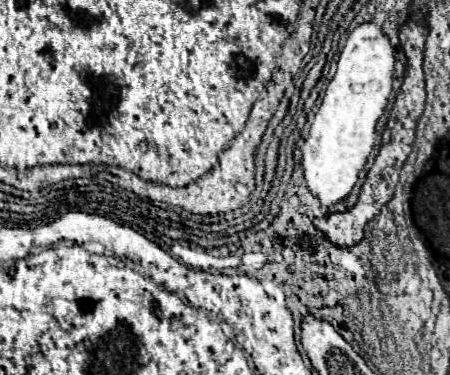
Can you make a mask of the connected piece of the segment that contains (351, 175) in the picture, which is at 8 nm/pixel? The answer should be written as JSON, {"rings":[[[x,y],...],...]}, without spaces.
{"rings":[[[373,23],[355,27],[339,55],[337,73],[327,85],[321,107],[311,123],[309,137],[301,145],[303,177],[321,207],[331,207],[349,197],[367,157],[373,151],[375,125],[383,115],[391,93],[393,55],[387,35]]]}

